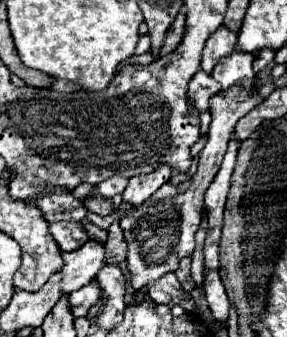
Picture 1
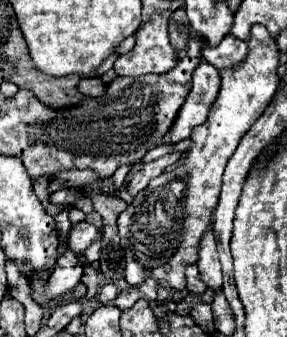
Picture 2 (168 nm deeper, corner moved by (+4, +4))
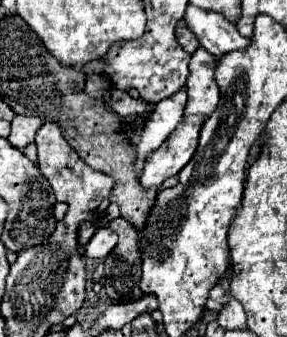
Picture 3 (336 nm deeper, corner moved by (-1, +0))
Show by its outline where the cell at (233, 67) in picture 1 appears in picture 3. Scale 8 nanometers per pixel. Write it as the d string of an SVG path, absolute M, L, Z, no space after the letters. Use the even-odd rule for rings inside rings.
M189 6L185 12L185 22L189 30L197 36L199 44L215 58L249 46L249 38L243 38L237 28L223 20L223 16L217 12Z

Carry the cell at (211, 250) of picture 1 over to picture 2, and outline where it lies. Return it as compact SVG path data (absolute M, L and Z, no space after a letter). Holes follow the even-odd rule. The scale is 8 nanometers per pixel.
M208 230L204 234L204 240L200 244L200 260L198 260L198 270L202 280L214 290L220 292L222 290L222 266L218 260L218 252L216 252L216 242L214 242L214 234L212 230Z

